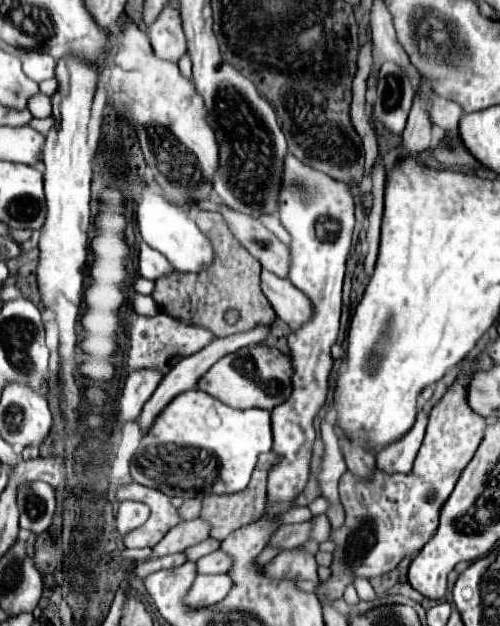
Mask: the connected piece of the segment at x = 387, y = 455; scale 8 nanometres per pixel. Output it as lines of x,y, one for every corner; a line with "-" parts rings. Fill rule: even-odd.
419,408
411,432
407,432
403,438
395,440
393,444
387,444
377,454
377,466
389,474
411,472
413,460
415,460
419,446
423,442
423,436
425,436
425,428
427,428
427,414
423,412
423,408

